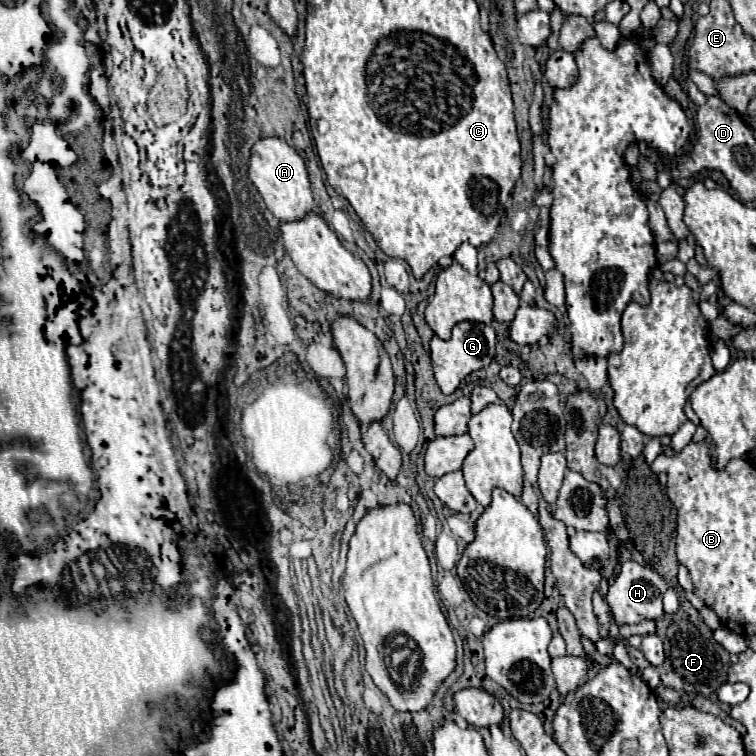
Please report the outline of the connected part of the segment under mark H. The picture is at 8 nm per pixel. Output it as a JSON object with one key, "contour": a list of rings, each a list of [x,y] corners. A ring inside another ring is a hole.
{"contour":[[[634,560],[622,562],[618,578],[610,584],[608,604],[612,608],[616,624],[638,624],[642,620],[656,620],[662,616],[662,594],[666,592],[664,578],[654,572],[646,564],[638,564]]]}

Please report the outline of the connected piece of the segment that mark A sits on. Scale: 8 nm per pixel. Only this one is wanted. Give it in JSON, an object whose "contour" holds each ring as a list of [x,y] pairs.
{"contour":[[[262,138],[260,142],[256,142],[252,148],[248,174],[250,174],[250,180],[254,182],[254,186],[258,188],[260,196],[264,198],[266,206],[280,222],[302,220],[302,216],[316,212],[316,202],[314,202],[314,194],[312,194],[312,188],[308,182],[306,162],[284,140]]]}

